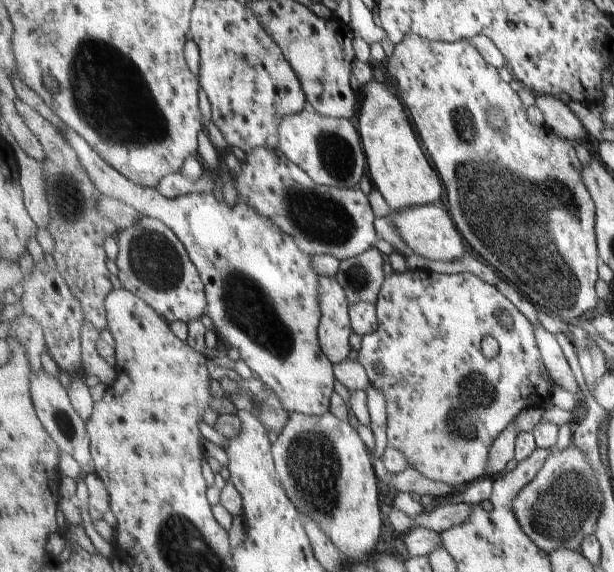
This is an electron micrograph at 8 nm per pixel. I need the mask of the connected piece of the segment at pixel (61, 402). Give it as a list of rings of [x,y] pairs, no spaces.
[[[45,372],[31,373],[31,391],[33,403],[44,429],[50,433],[50,437],[56,441],[62,452],[70,454],[73,459],[82,465],[85,475],[95,473],[94,459],[91,453],[90,435],[87,431],[87,423],[74,409],[68,390],[60,383],[59,377],[47,375]]]

